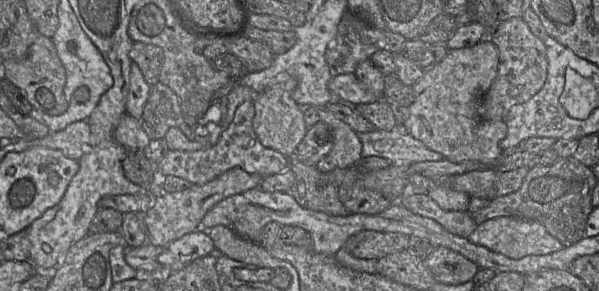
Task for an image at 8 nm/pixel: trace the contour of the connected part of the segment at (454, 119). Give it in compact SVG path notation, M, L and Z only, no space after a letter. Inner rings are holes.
M488 36L471 47L448 50L446 56L425 69L423 76L411 87L413 101L409 116L399 127L451 162L495 164L502 153L499 144L507 134L507 126L503 120L482 119L479 105L497 74L498 50Z

